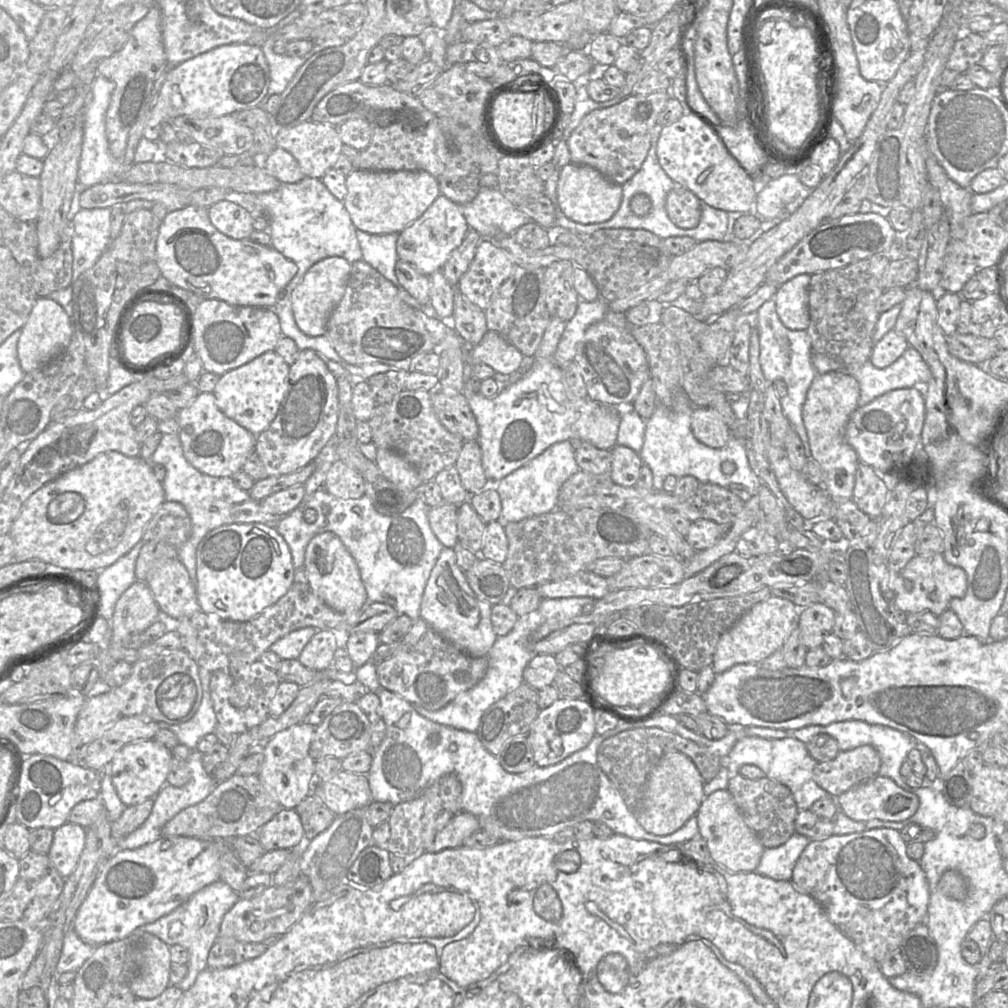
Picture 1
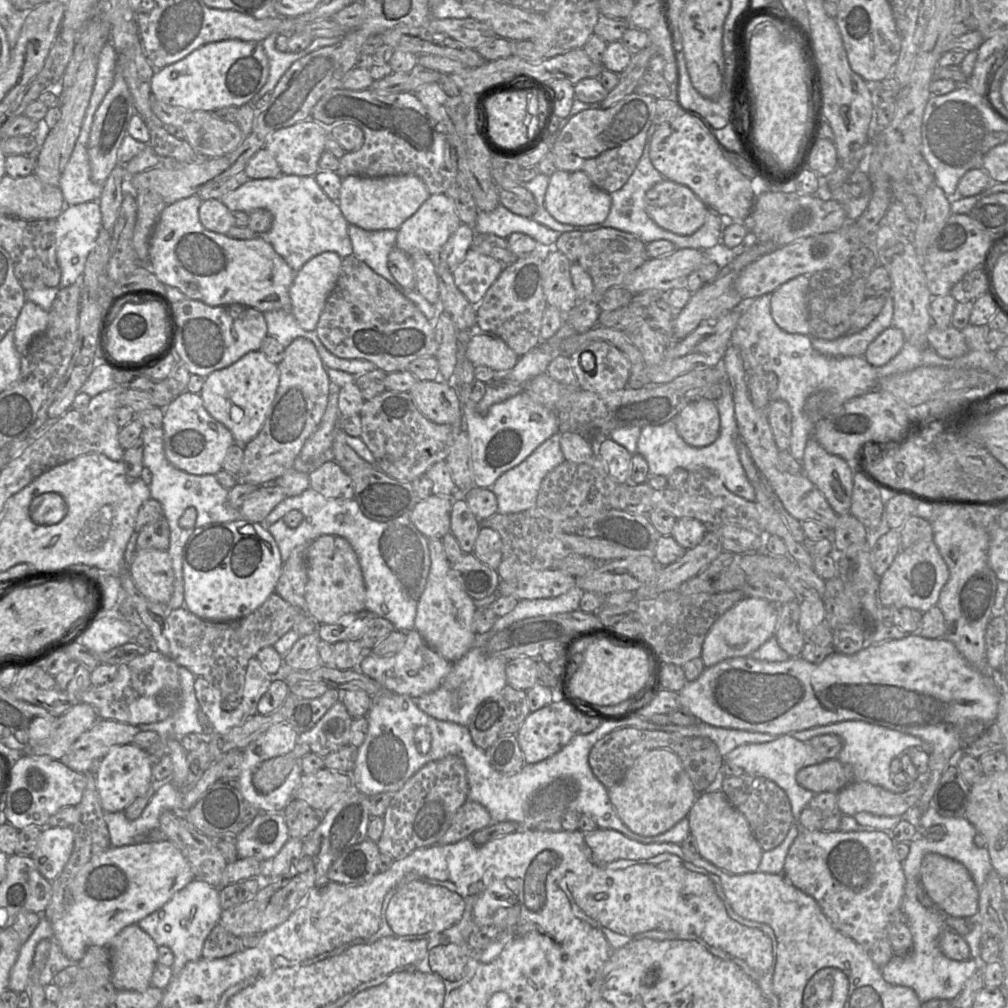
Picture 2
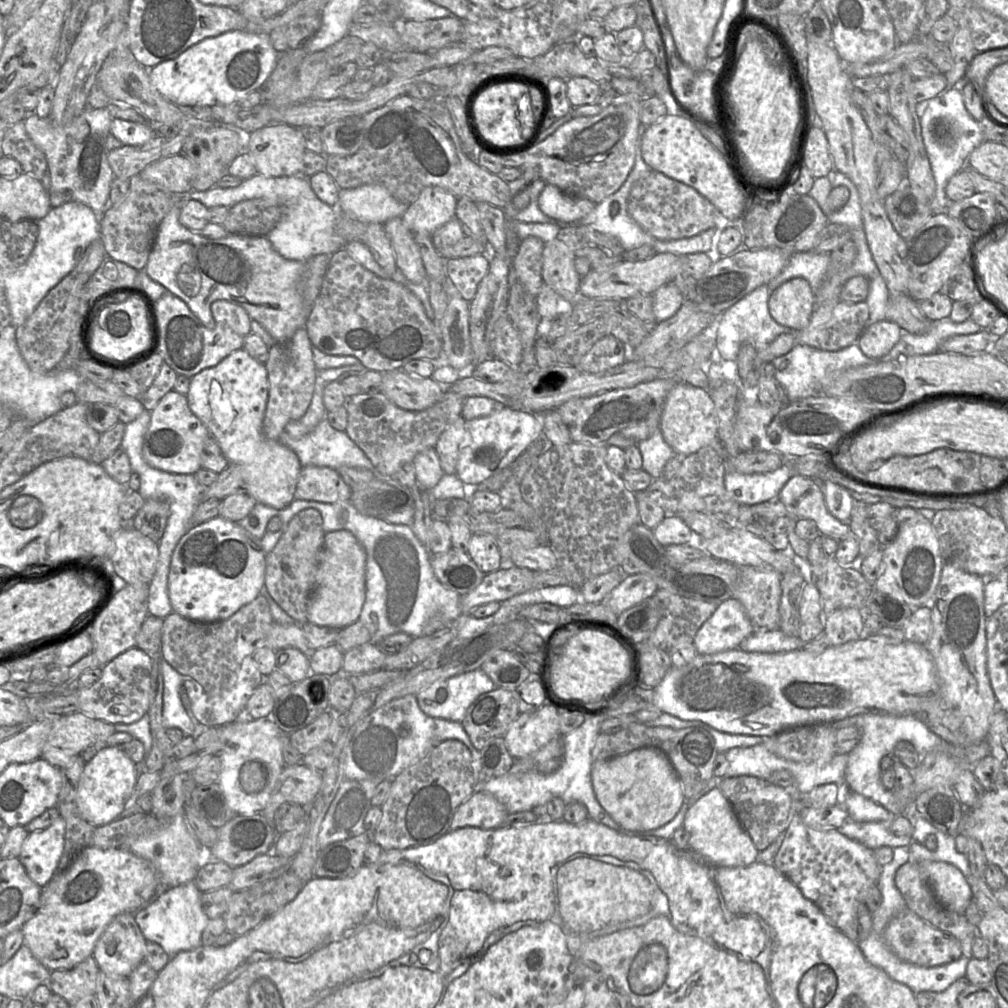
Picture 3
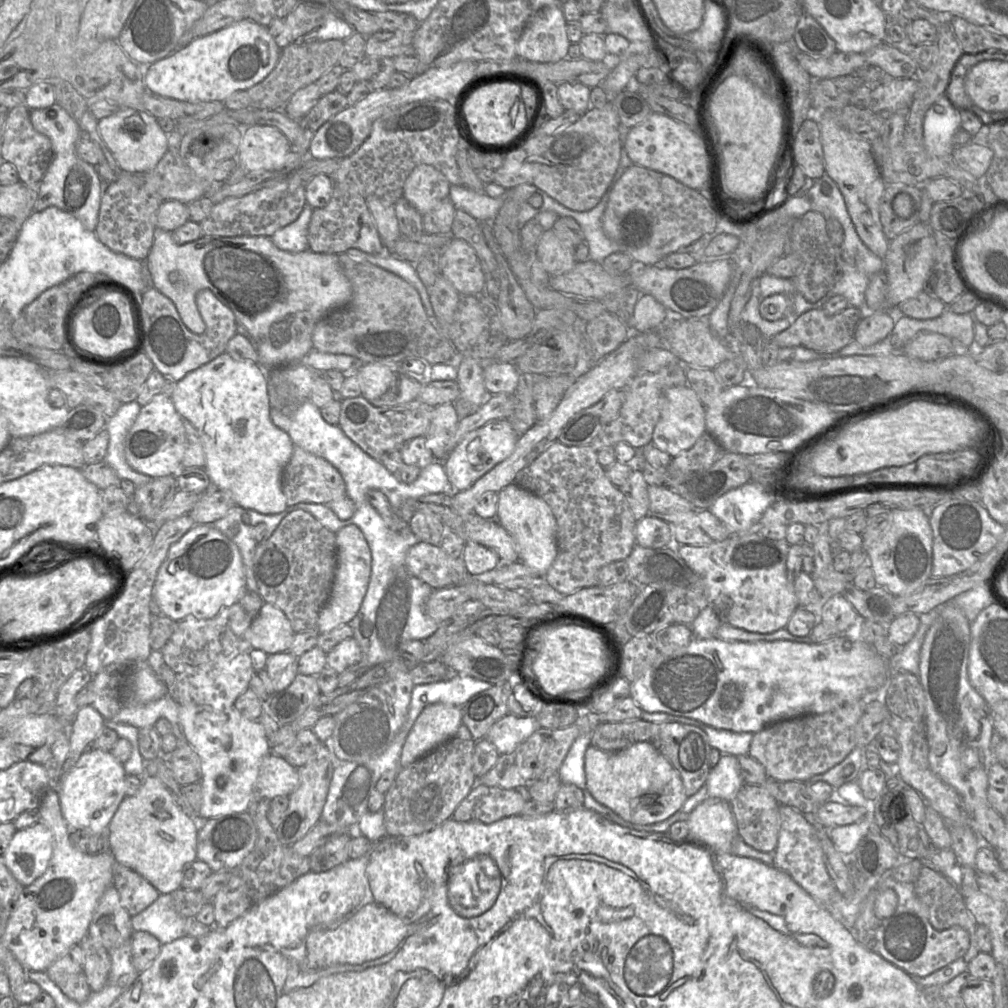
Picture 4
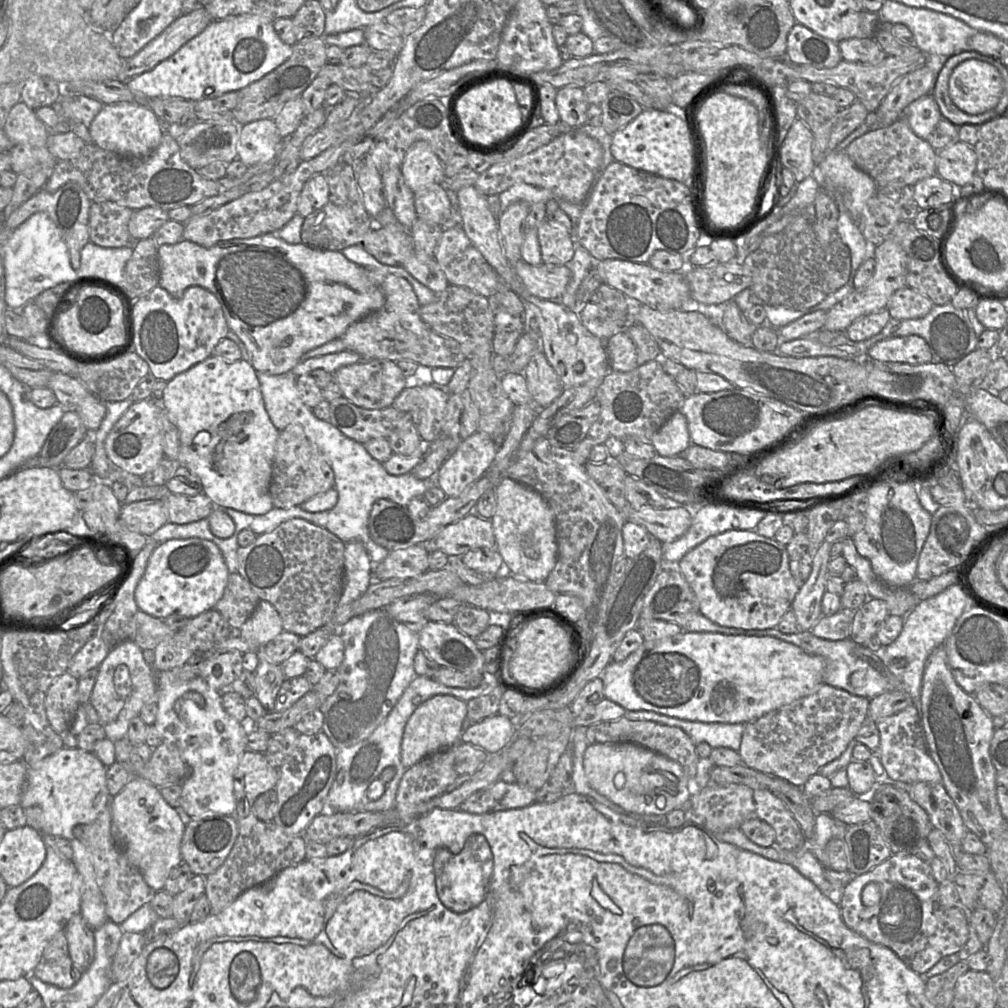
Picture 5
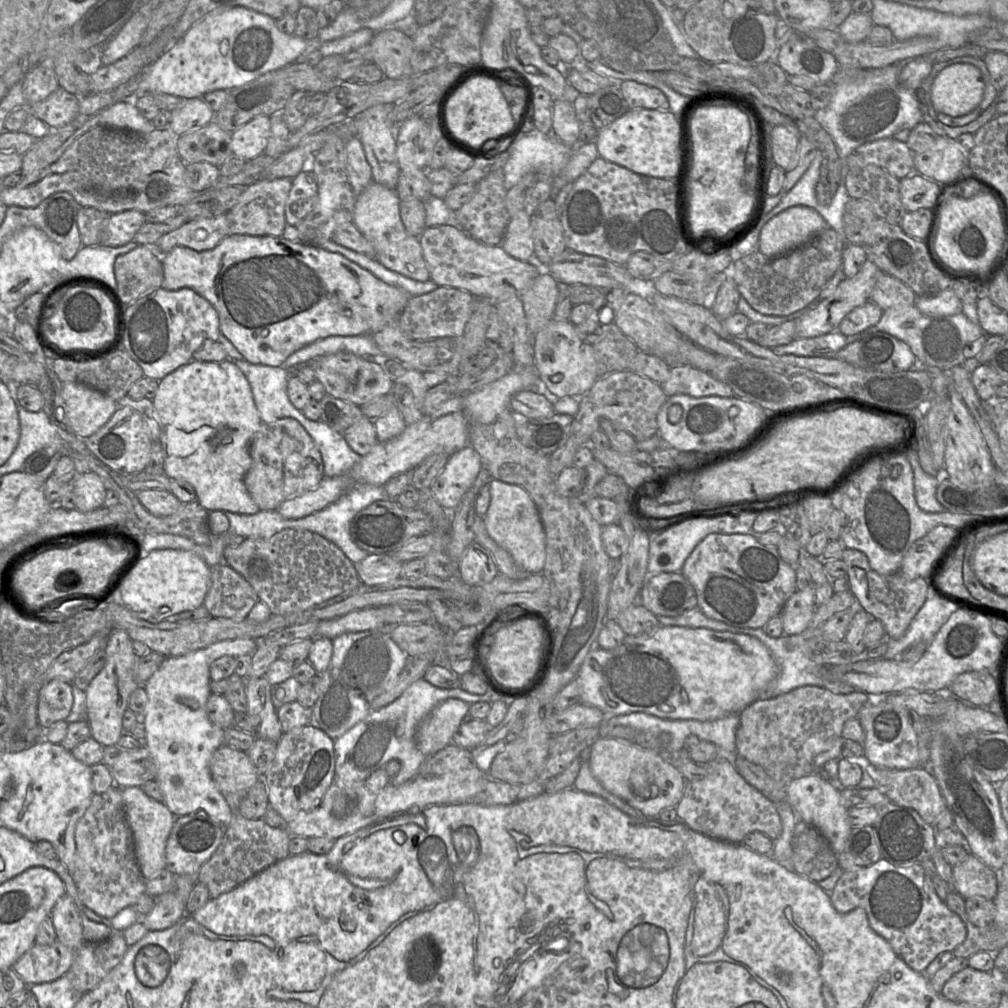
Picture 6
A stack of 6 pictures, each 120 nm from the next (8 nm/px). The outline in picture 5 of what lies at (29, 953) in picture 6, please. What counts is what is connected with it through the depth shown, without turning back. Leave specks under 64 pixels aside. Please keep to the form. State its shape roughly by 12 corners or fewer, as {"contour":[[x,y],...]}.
{"contour":[[69,956],[40,961],[32,975],[58,988],[82,976]]}

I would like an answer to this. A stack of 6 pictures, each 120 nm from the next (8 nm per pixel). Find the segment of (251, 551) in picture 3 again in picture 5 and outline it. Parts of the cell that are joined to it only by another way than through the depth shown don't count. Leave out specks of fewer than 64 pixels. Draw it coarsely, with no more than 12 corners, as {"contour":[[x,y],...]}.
{"contour":[[172,539],[151,554],[138,609],[165,620],[214,609],[229,570],[216,544]]}

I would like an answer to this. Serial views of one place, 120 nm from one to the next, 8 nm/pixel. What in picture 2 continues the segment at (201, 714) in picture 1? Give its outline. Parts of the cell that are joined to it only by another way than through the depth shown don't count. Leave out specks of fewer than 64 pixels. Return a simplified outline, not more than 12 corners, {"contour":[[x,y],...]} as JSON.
{"contour":[[185,667],[178,674],[181,708],[153,723],[164,744],[190,733],[205,736],[198,719],[201,708],[196,677]]}

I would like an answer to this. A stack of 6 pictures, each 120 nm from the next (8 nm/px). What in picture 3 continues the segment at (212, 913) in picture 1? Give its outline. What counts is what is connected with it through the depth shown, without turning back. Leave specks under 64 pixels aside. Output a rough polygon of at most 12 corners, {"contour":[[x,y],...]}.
{"contour":[[194,881],[134,914],[171,958],[201,946],[209,921]]}

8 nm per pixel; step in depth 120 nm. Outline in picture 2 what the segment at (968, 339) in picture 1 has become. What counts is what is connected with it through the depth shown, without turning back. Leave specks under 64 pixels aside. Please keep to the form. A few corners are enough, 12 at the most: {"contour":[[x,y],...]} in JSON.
{"contour":[[932,325],[930,348],[945,358],[967,352],[962,331]]}

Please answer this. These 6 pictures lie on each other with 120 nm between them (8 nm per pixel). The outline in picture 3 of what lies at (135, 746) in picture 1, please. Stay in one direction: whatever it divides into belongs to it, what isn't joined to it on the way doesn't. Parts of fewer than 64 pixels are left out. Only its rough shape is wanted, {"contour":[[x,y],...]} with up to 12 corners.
{"contour":[[104,747],[85,762],[76,803],[94,827],[117,820],[136,764]]}

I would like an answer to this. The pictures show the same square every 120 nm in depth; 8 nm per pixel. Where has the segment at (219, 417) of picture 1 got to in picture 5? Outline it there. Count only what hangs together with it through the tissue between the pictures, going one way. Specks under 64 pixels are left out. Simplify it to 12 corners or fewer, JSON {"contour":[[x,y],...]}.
{"contour":[[152,397],[108,433],[116,466],[142,477],[165,454]]}

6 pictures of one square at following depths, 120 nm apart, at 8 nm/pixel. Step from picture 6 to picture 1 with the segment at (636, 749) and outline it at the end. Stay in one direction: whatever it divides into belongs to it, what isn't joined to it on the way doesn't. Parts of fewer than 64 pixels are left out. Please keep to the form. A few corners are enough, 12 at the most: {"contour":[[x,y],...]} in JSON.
{"contour":[[666,753],[635,814],[666,836],[697,814],[704,784],[694,762]]}

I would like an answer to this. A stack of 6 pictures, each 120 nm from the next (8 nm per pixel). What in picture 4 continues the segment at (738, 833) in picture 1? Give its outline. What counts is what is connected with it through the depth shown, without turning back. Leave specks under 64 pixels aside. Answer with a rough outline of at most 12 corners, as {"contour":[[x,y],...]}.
{"contour":[[707,798],[688,816],[689,834],[732,853],[730,803]]}

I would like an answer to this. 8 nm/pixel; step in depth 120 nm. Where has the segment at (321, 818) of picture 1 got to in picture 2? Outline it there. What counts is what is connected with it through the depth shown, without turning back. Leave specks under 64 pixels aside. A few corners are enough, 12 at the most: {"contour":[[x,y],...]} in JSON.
{"contour":[[292,799],[283,816],[289,836],[309,837],[322,814]]}

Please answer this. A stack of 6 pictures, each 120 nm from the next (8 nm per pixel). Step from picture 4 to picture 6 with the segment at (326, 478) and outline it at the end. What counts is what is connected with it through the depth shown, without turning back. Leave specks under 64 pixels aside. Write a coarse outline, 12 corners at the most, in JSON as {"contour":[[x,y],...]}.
{"contour":[[294,418],[262,423],[244,483],[260,510],[314,489],[320,451]]}

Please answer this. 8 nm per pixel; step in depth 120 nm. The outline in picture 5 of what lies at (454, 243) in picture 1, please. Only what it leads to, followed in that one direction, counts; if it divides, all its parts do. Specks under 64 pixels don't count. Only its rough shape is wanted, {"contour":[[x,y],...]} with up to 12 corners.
{"contour":[[425,141],[409,148],[400,171],[413,193],[444,185],[443,164]]}

